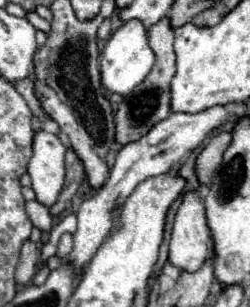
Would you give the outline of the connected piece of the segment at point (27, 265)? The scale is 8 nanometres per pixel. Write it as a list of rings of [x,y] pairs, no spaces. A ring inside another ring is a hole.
[[[26,240],[22,244],[22,250],[20,250],[20,262],[18,262],[18,268],[16,268],[16,282],[18,284],[30,284],[34,274],[36,274],[36,264],[38,264],[38,248],[32,240]]]

